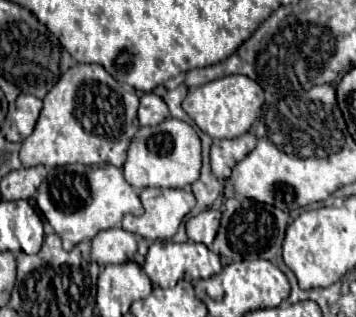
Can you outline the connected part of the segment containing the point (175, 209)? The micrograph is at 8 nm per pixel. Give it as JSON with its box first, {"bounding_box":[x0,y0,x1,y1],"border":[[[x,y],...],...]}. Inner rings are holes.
{"bounding_box":[123,189,195,239],"border":[[[143,189],[141,191],[141,203],[145,207],[145,213],[135,217],[135,215],[125,215],[123,217],[123,229],[129,233],[135,233],[143,239],[171,239],[177,233],[177,227],[181,225],[183,217],[195,207],[195,197],[191,191],[185,189]]]}

